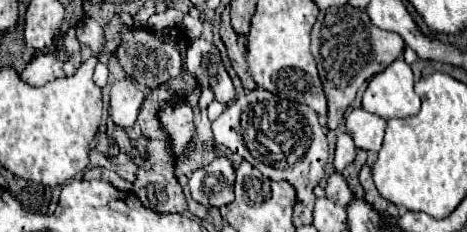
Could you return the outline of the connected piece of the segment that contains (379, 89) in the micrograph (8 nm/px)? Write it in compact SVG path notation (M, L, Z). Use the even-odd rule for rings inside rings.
M404 58L394 60L368 82L362 108L384 120L410 118L420 112L420 98L414 92L414 74Z

